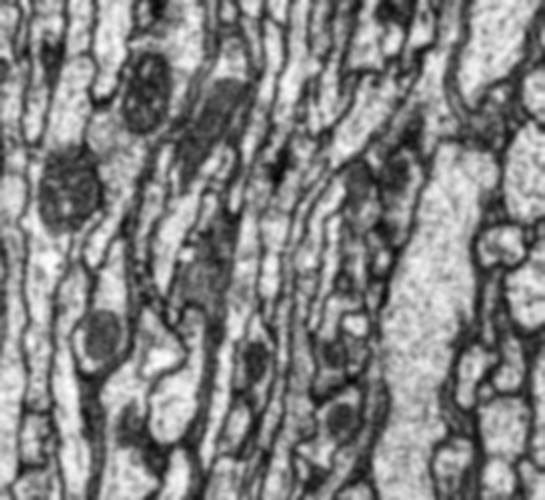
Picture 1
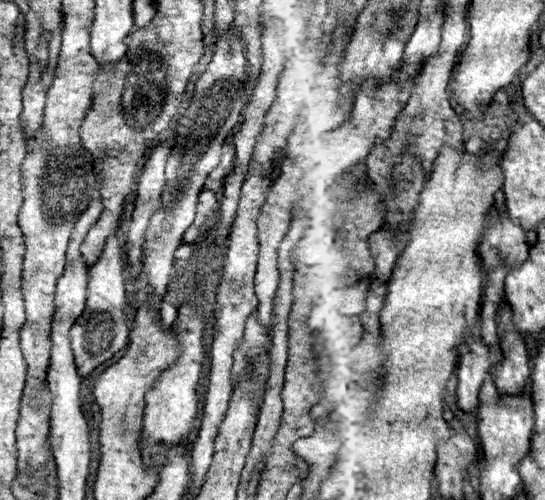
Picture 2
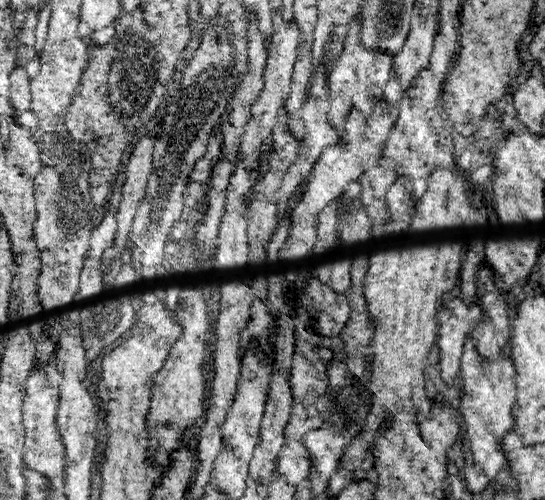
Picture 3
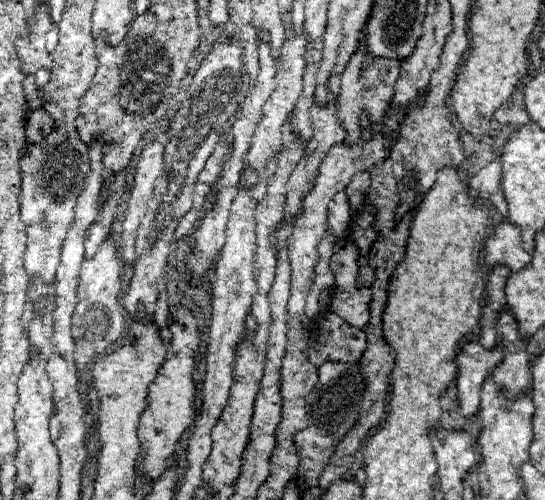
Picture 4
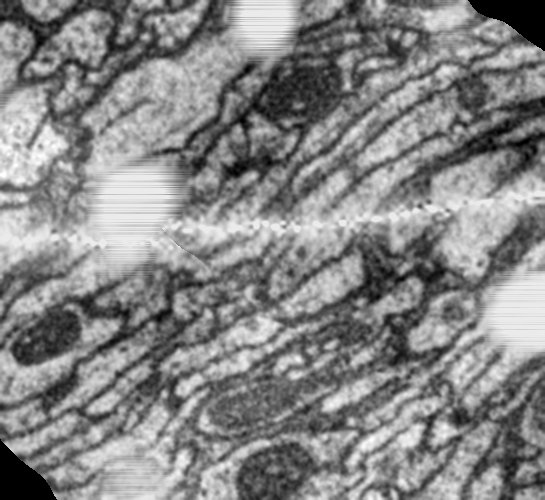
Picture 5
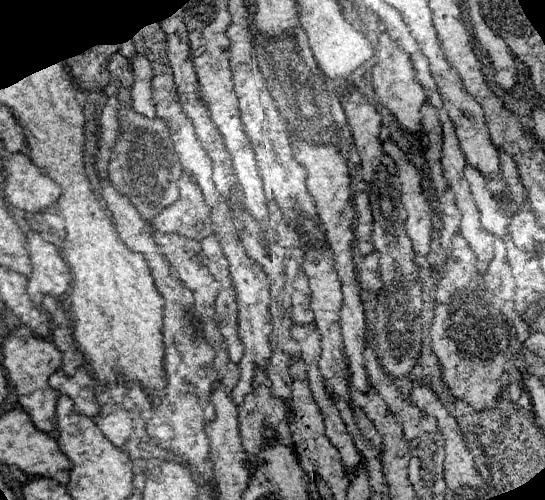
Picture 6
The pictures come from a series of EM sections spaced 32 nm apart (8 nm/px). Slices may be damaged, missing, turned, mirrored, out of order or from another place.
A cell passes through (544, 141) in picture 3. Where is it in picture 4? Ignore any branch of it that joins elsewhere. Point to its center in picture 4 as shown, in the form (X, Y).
(531, 158)

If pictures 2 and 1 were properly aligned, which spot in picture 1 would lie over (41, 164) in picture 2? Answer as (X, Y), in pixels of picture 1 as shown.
(43, 167)

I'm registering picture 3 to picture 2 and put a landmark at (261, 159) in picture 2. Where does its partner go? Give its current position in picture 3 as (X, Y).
(249, 150)

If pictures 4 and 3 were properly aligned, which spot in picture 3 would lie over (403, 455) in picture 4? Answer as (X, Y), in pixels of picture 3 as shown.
(413, 455)

